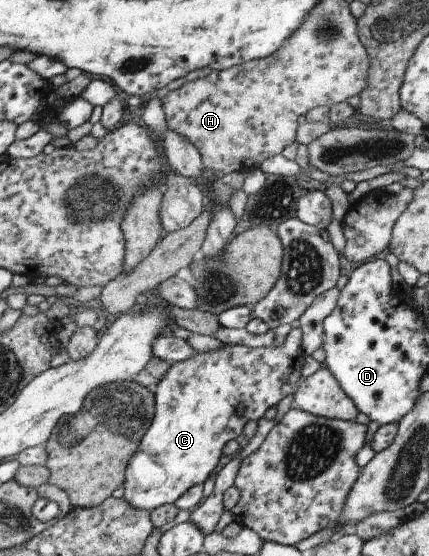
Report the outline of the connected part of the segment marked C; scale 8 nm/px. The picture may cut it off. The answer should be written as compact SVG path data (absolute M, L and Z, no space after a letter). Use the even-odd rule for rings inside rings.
M302 327L291 328L289 334L285 337L283 344L262 346L259 348L250 347L244 344L225 344L221 348L207 352L196 352L192 354L188 359L178 360L171 365L167 376L160 380L155 389L156 407L155 416L150 426L150 429L146 432L144 439L141 441L139 450L136 451L134 457L131 459L130 465L126 471L126 481L124 485L124 497L131 503L135 508L141 510L155 510L157 507L174 504L178 501L184 493L186 493L193 485L203 484L204 481L208 481L208 477L216 471L216 467L220 465L220 459L226 444L232 440L241 440L244 433L244 427L246 423L253 419L258 421L264 417L264 413L268 409L278 405L282 399L286 399L288 395L293 395L299 388L299 385L303 381L303 367L304 367L304 354L306 353L303 348L303 329ZM245 403L247 408L243 411L243 414L238 413L238 404Z

